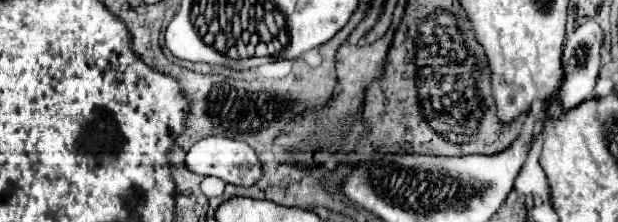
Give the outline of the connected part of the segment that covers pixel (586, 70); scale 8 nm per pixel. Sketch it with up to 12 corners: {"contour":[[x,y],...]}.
{"contour":[[592,19],[568,35],[560,105],[592,95],[600,71],[602,29]]}

